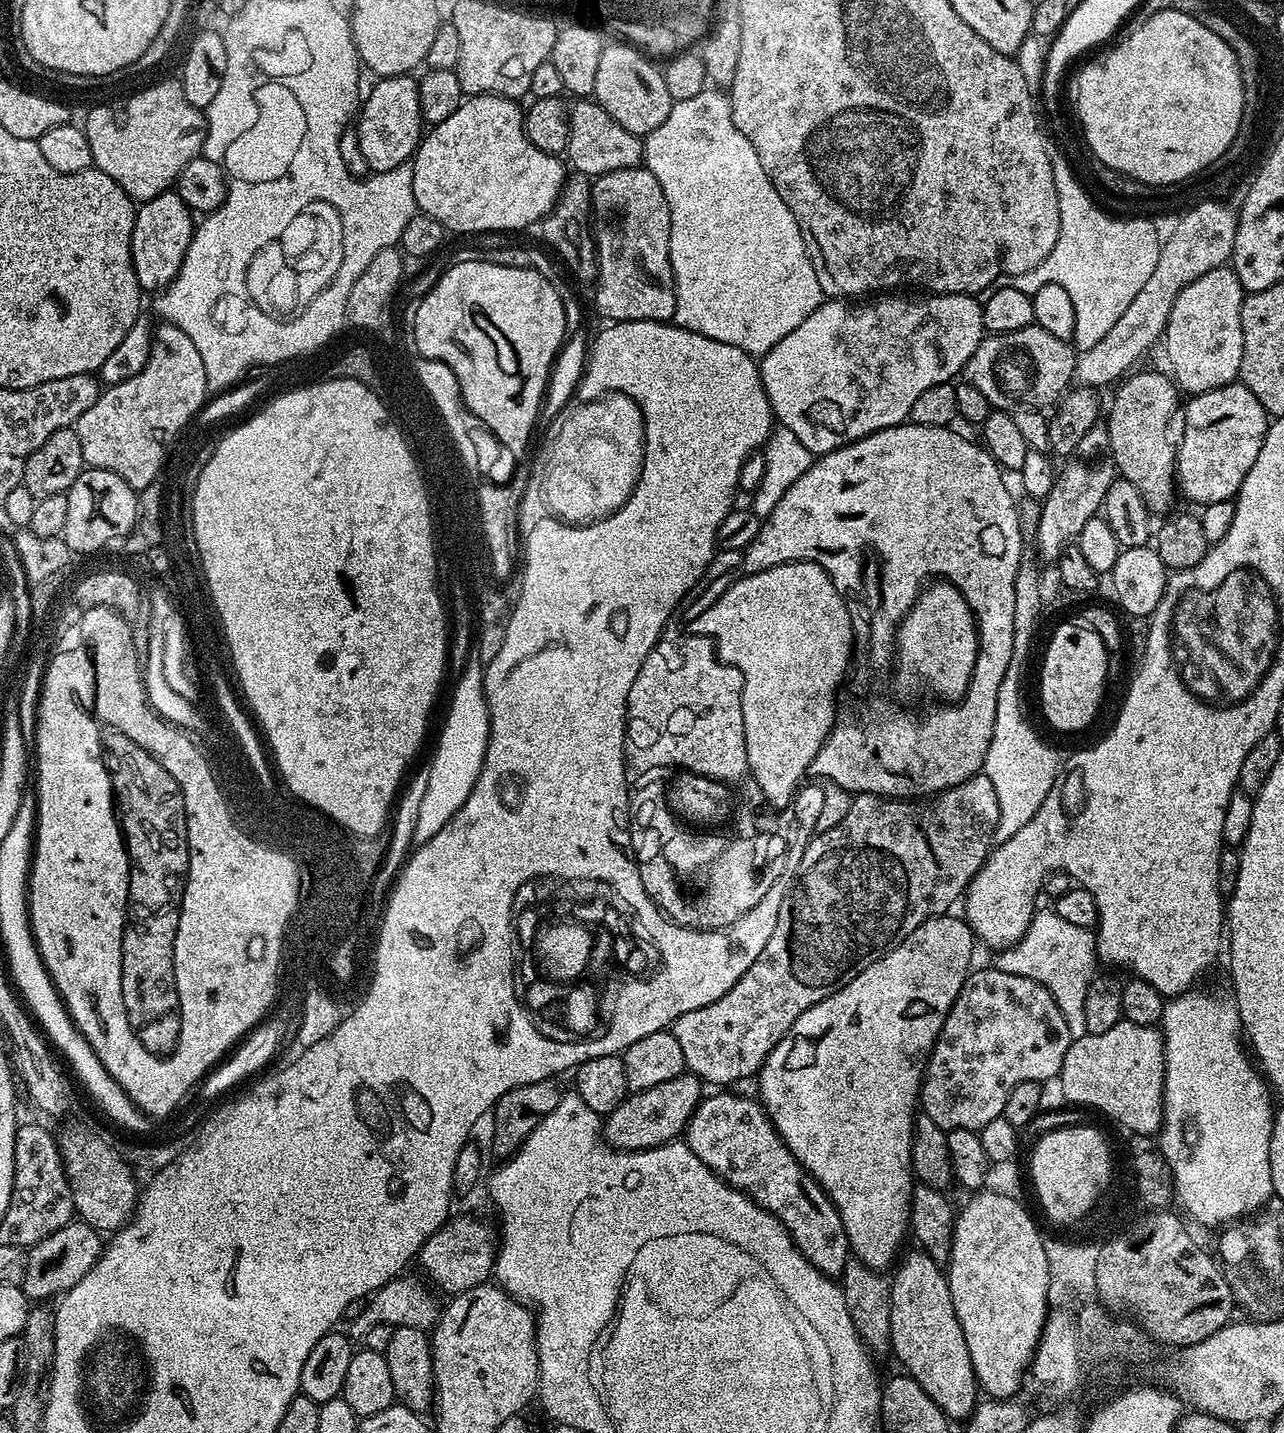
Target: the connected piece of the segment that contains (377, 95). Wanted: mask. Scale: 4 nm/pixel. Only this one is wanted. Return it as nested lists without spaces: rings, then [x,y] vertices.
[[[412,74],[385,76],[375,82],[377,84],[369,92],[367,89],[359,105],[354,130],[358,134],[358,146],[362,146],[362,158],[366,158],[369,169],[373,173],[389,172],[409,163],[420,146],[420,86],[417,77]]]

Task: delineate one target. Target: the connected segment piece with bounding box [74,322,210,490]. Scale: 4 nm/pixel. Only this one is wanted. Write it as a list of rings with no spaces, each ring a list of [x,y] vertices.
[[[167,322],[161,323],[155,329],[152,337],[152,353],[146,362],[146,366],[142,366],[142,370],[138,374],[134,374],[134,378],[126,378],[126,382],[118,382],[117,384],[105,387],[101,391],[100,397],[94,402],[94,406],[90,406],[90,410],[86,410],[86,414],[82,414],[76,420],[74,427],[78,434],[78,442],[82,442],[82,458],[85,465],[89,468],[97,468],[98,470],[110,470],[114,474],[118,474],[118,478],[122,478],[131,488],[137,490],[146,488],[150,482],[154,482],[157,465],[160,464],[161,453],[164,452],[165,441],[181,435],[181,432],[185,429],[183,427],[191,420],[195,412],[197,415],[203,409],[209,396],[210,389],[208,387],[208,379],[206,378],[206,366],[202,366],[202,358],[198,354],[196,347],[194,347],[194,342],[190,342],[190,338],[186,338],[186,334],[182,334],[182,330],[178,330],[178,326]]]

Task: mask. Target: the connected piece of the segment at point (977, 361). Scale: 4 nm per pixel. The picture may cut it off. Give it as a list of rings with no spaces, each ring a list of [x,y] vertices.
[[[1035,326],[1013,332],[997,332],[985,335],[981,340],[978,350],[970,354],[962,376],[985,396],[993,409],[1011,410],[1018,406],[1043,409],[1044,404],[1055,405],[1069,391],[1077,355],[1077,349],[1069,341],[1054,338],[1054,334],[1046,334],[1046,330]]]

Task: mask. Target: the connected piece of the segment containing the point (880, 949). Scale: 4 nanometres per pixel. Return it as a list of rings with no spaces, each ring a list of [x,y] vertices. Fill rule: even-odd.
[[[982,774],[970,777],[966,782],[958,786],[948,788],[946,791],[933,795],[931,798],[893,798],[891,796],[875,796],[869,792],[859,793],[853,799],[850,811],[842,822],[833,829],[827,829],[824,832],[817,832],[807,844],[804,845],[804,853],[798,862],[800,868],[796,872],[796,881],[785,891],[784,901],[778,910],[778,922],[774,925],[774,934],[770,934],[770,942],[766,942],[766,950],[754,958],[754,966],[734,982],[734,986],[718,1002],[714,1002],[705,1008],[690,1010],[682,1014],[676,1020],[674,1025],[678,1046],[682,1046],[684,1063],[689,1069],[694,1070],[695,1075],[699,1076],[701,1081],[708,1080],[712,1086],[736,1086],[739,1080],[744,1080],[747,1076],[755,1077],[764,1064],[764,1059],[770,1054],[774,1046],[790,1030],[790,1026],[798,1018],[798,1014],[806,1014],[810,1006],[830,998],[842,986],[850,983],[855,976],[862,974],[866,966],[878,962],[892,949],[895,944],[902,943],[908,935],[922,922],[926,922],[935,916],[943,916],[949,911],[952,903],[959,901],[968,890],[968,883],[978,874],[980,867],[988,860],[988,853],[994,847],[994,837],[996,827],[998,826],[998,797],[994,794],[994,786],[990,786],[990,778]]]

